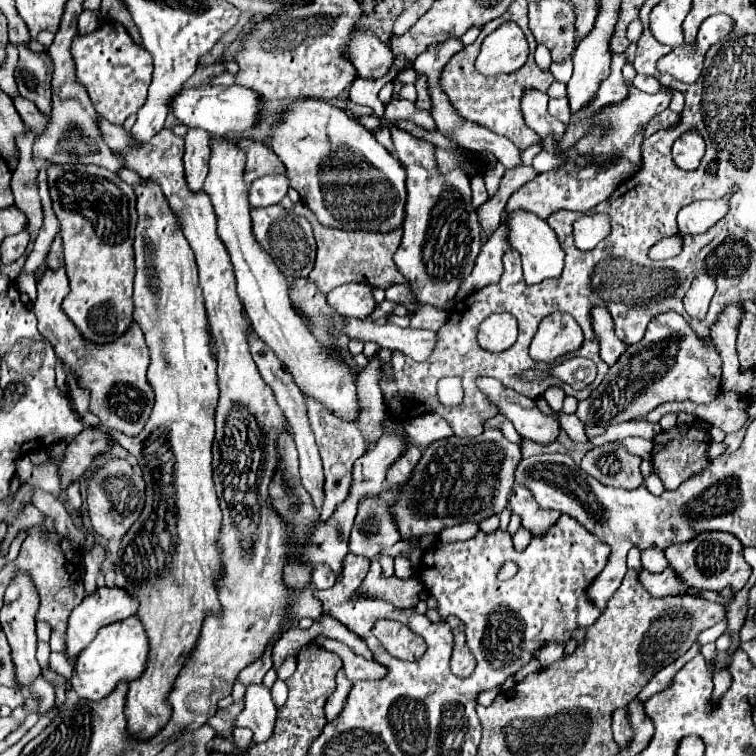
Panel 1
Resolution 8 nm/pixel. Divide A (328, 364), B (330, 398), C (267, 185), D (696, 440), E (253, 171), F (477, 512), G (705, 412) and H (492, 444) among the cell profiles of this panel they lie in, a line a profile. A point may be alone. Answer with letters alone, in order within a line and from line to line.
A B
C
D
E
F H
G

